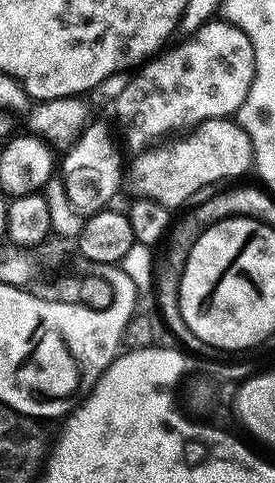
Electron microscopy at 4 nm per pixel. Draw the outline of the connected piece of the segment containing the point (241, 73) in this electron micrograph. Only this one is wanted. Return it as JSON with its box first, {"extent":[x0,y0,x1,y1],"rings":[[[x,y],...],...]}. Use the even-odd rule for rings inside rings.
{"extent":[112,21,254,149],"rings":[[[211,21],[197,31],[187,34],[185,38],[183,43],[175,42],[141,64],[127,78],[124,93],[112,100],[112,107],[118,114],[118,123],[126,130],[126,143],[134,147],[133,149],[145,148],[184,123],[193,125],[204,119],[225,119],[233,116],[248,95],[254,76],[254,50],[252,41],[248,41],[240,28],[225,21]]]}

